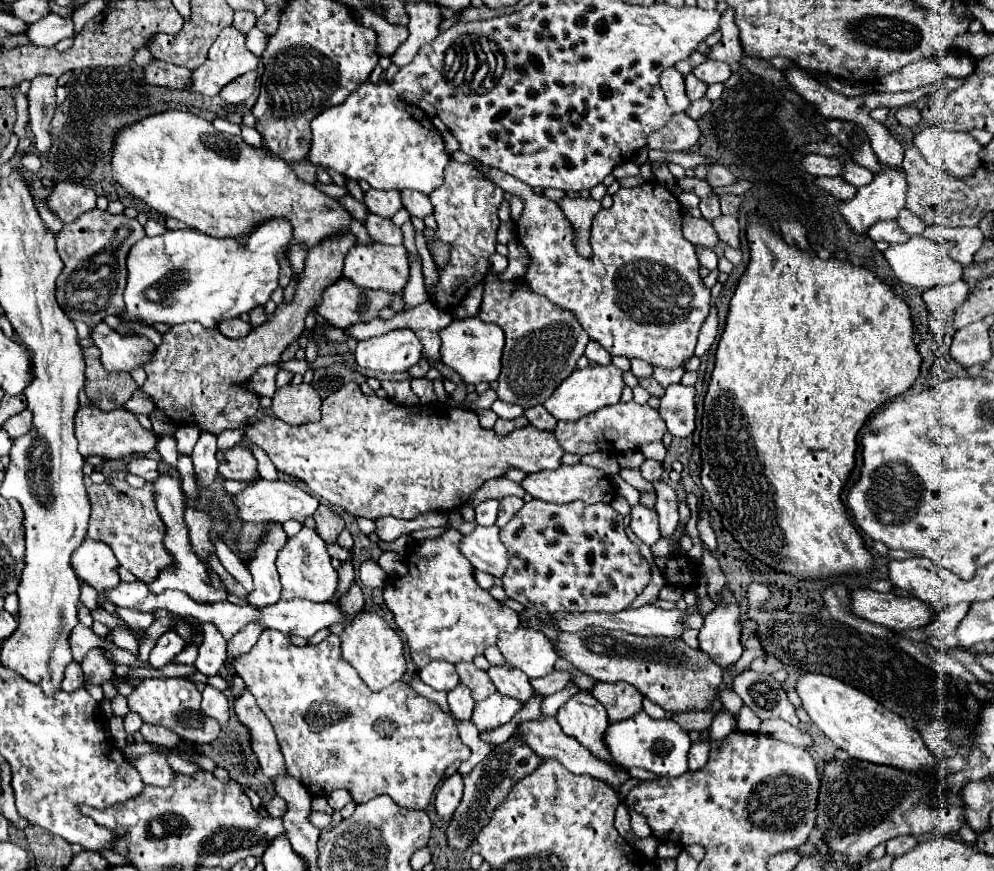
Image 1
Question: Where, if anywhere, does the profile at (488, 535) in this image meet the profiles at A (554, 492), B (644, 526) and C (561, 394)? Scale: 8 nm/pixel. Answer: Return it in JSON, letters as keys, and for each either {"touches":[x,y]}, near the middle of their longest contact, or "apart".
{"A":"apart","B":"apart","C":"apart"}

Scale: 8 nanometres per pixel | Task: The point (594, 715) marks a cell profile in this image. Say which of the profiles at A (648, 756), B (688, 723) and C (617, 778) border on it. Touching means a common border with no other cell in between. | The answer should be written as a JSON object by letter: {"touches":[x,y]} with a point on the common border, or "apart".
{"A":{"touches":[607,746]},"B":"apart","C":{"touches":[583,744]}}

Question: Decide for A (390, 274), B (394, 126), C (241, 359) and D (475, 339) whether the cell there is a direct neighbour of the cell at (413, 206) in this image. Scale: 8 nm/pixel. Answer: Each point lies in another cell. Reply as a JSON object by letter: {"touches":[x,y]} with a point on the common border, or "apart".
{"A":"apart","B":{"touches":[416,190]},"C":"apart","D":"apart"}

